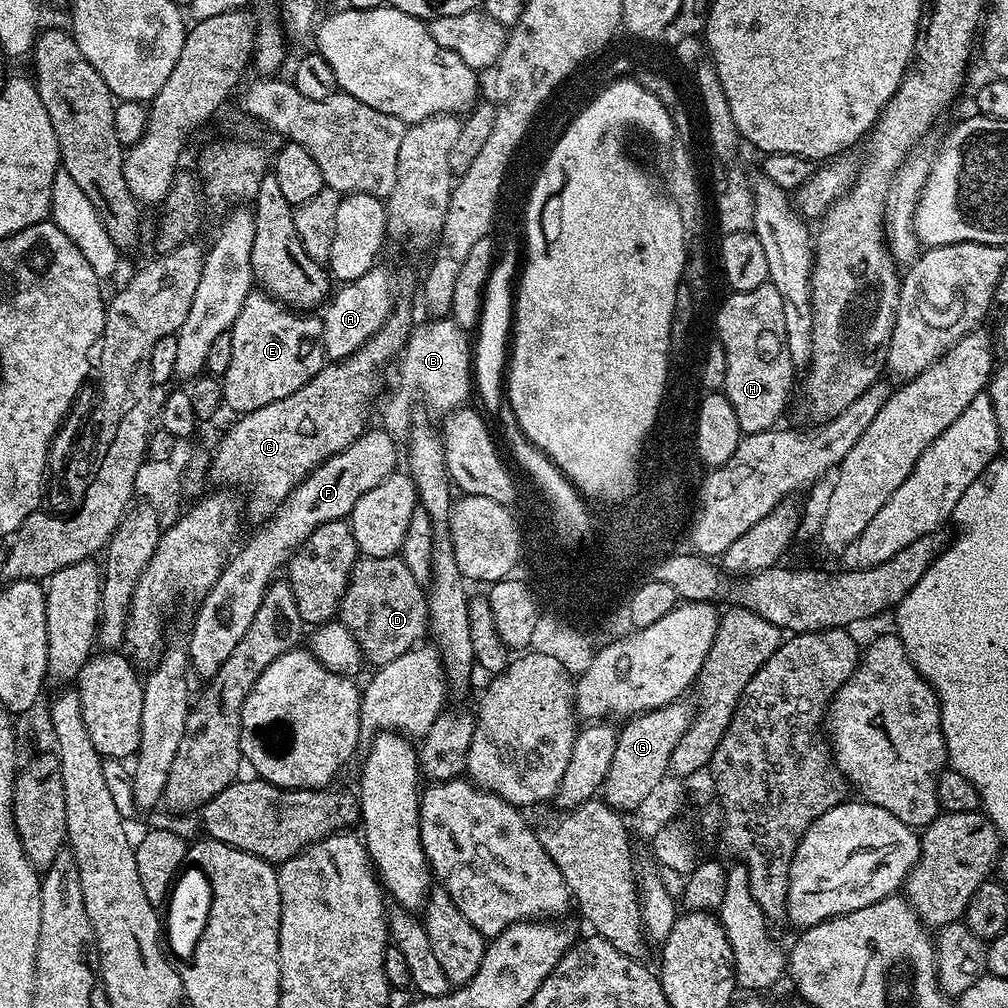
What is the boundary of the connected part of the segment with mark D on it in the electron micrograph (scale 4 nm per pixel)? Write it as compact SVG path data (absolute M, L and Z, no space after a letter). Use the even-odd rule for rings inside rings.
M399 555L386 558L370 558L365 556L357 559L348 579L344 596L340 599L339 623L345 624L354 634L358 646L364 652L364 659L369 665L379 666L386 662L394 662L394 658L402 658L412 648L421 643L423 636L429 635L428 630L428 597L425 585L420 584L410 574L406 562Z

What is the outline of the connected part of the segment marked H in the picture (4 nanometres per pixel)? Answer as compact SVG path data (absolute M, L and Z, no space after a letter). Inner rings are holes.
M770 283L758 286L754 290L732 292L724 300L720 313L716 316L718 342L726 350L726 382L722 389L728 397L734 414L738 414L738 426L741 433L767 432L777 427L776 419L784 412L788 404L788 391L792 388L794 365L788 353L786 342L786 314L782 314L782 297Z

